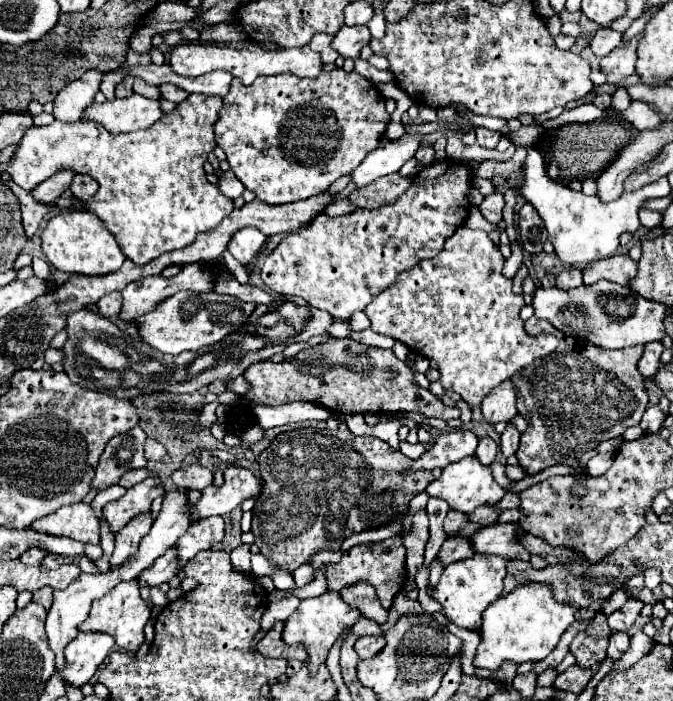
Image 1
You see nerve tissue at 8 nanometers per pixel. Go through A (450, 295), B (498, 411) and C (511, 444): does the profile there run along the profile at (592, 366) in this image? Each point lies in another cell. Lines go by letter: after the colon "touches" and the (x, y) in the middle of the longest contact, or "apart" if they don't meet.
A: touches (541, 356)
B: touches (515, 395)
C: touches (518, 443)

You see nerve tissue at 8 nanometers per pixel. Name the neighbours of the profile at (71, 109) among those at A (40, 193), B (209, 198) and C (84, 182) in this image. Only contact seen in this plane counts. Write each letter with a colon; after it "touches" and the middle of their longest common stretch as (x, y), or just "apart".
A: apart
B: touches (66, 121)
C: apart

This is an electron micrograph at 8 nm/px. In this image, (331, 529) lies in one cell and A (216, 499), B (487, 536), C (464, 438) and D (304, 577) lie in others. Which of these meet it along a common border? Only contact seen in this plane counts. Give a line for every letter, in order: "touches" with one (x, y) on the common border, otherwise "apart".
A: touches (262, 487)
B: apart
C: touches (419, 469)
D: touches (300, 565)

